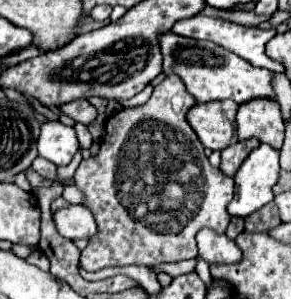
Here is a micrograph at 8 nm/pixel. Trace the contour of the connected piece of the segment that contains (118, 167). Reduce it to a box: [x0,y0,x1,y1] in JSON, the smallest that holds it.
[74,75,234,271]

